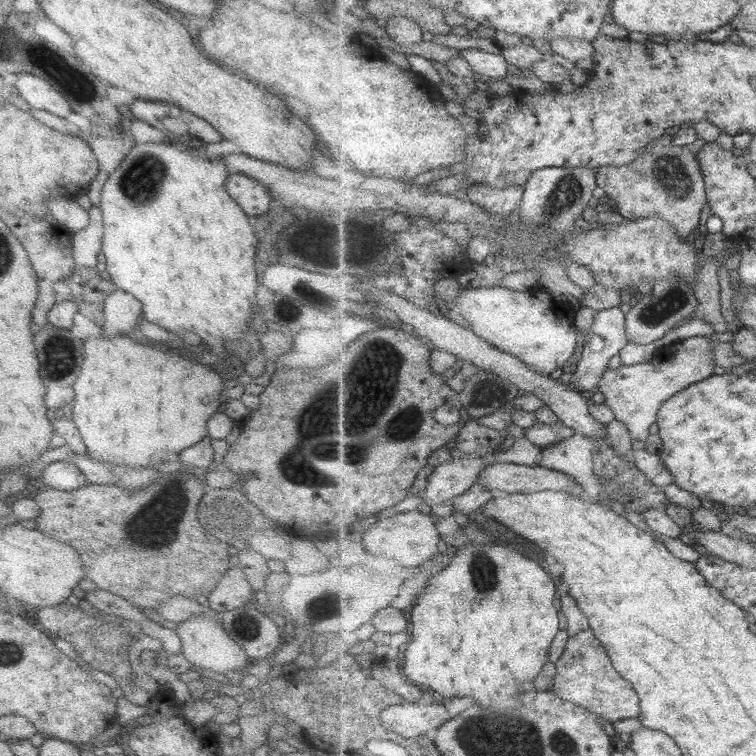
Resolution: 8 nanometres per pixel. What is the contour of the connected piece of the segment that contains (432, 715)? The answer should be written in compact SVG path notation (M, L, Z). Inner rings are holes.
M401 702L399 705L386 707L380 714L381 724L385 729L395 731L405 738L414 738L416 734L424 733L425 735L432 736L437 733L443 724L452 720L445 708L444 704L429 702L423 703L407 703Z

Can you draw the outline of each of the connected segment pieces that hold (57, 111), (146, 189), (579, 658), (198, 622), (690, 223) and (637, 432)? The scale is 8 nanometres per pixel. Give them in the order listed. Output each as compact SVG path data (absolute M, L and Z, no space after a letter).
M19 74L15 88L19 90L19 94L27 100L27 104L31 108L47 110L61 118L65 118L72 111L68 102L65 102L55 90L51 90L43 80L39 80L35 76Z
M169 139L161 144L146 142L145 144L135 144L133 148L125 155L121 164L108 175L100 192L100 208L102 214L102 243L100 252L105 257L105 271L110 276L110 280L123 292L131 294L135 300L141 302L143 306L143 318L151 324L157 324L161 328L165 328L171 334L179 334L181 330L187 332L195 332L197 336L203 338L203 334L207 332L207 338L201 342L217 342L217 340L235 340L241 338L243 332L247 330L247 326L251 321L251 314L255 308L255 287L259 274L253 265L253 256L256 256L256 247L258 246L258 238L253 233L252 227L248 223L248 216L241 210L241 207L225 192L224 182L228 175L225 165L216 157L207 157L203 159L194 157L192 149L185 147L182 143Z
M590 628L577 636L571 636L565 649L564 655L558 660L557 676L553 692L563 700L578 704L600 717L605 718L610 724L627 720L627 718L638 718L641 712L640 696L633 685L621 676L620 672L613 666L612 657L608 655L604 644L595 636Z
M192 616L178 623L175 632L180 638L180 652L191 666L232 677L236 668L241 668L247 662L243 648L231 640L215 616Z
M663 135L649 143L637 159L623 166L596 169L598 186L615 200L618 212L630 220L659 217L673 223L683 238L696 236L701 214L708 202L706 182L697 153L689 145L673 144L674 135Z
M709 336L687 337L658 347L653 354L653 360L647 363L627 366L622 364L616 369L605 369L597 388L605 396L605 403L615 413L616 420L627 424L634 451L643 450L647 446L649 428L652 424L657 424L658 410L666 400L693 384L703 382L713 374L714 342L716 341Z

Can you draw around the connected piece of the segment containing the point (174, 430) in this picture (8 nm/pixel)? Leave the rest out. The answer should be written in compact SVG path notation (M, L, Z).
M104 336L85 338L83 352L83 366L73 384L75 398L71 421L81 434L85 455L93 461L129 469L156 469L164 461L167 462L169 453L179 455L183 449L208 436L207 420L217 410L222 409L219 398L225 378L209 370L207 365L195 366L189 360L183 360L181 356L175 356L171 352L133 344L125 336L113 336L111 340Z

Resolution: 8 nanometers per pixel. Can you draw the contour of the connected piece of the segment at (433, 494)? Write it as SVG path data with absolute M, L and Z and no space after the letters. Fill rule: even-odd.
M454 456L454 460L439 465L430 474L422 499L430 508L453 500L468 492L483 470L487 470L487 466L482 458Z

